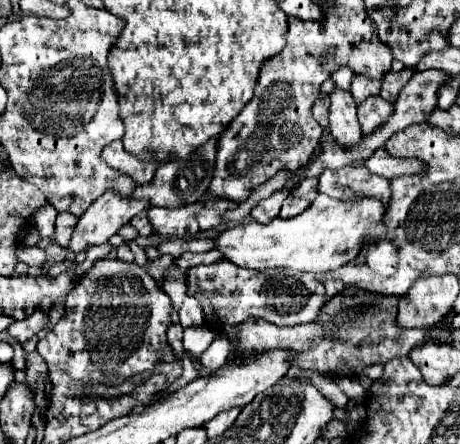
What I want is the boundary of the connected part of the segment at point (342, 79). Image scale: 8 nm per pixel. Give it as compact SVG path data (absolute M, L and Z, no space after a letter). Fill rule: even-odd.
M340 67L338 71L332 73L332 79L334 79L334 83L336 83L340 89L348 89L352 77L354 77L354 71L352 71L350 67Z

